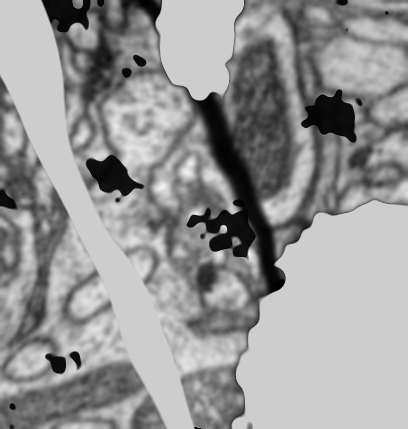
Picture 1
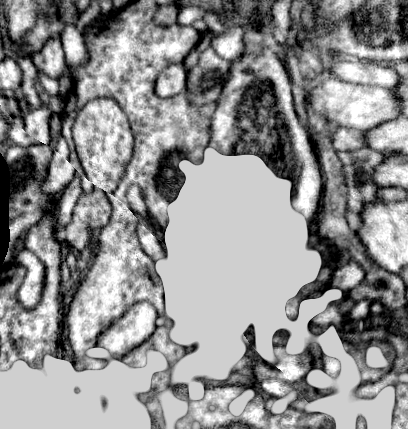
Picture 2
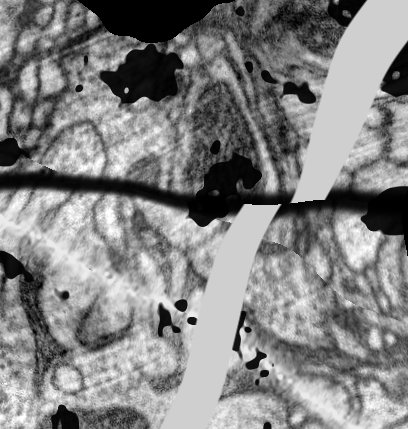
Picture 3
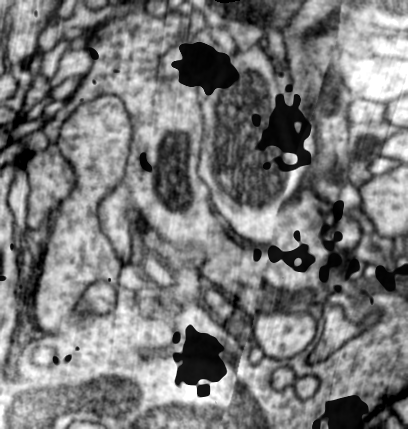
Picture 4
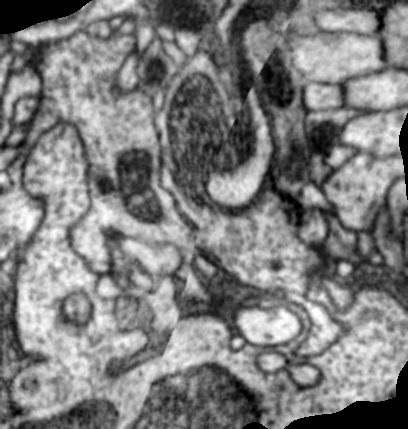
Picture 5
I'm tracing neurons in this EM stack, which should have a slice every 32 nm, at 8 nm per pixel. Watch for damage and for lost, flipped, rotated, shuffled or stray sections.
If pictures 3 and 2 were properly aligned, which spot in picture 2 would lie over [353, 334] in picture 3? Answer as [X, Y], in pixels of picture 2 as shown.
[338, 307]

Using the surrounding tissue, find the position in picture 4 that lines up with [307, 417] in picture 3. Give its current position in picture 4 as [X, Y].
[263, 354]

